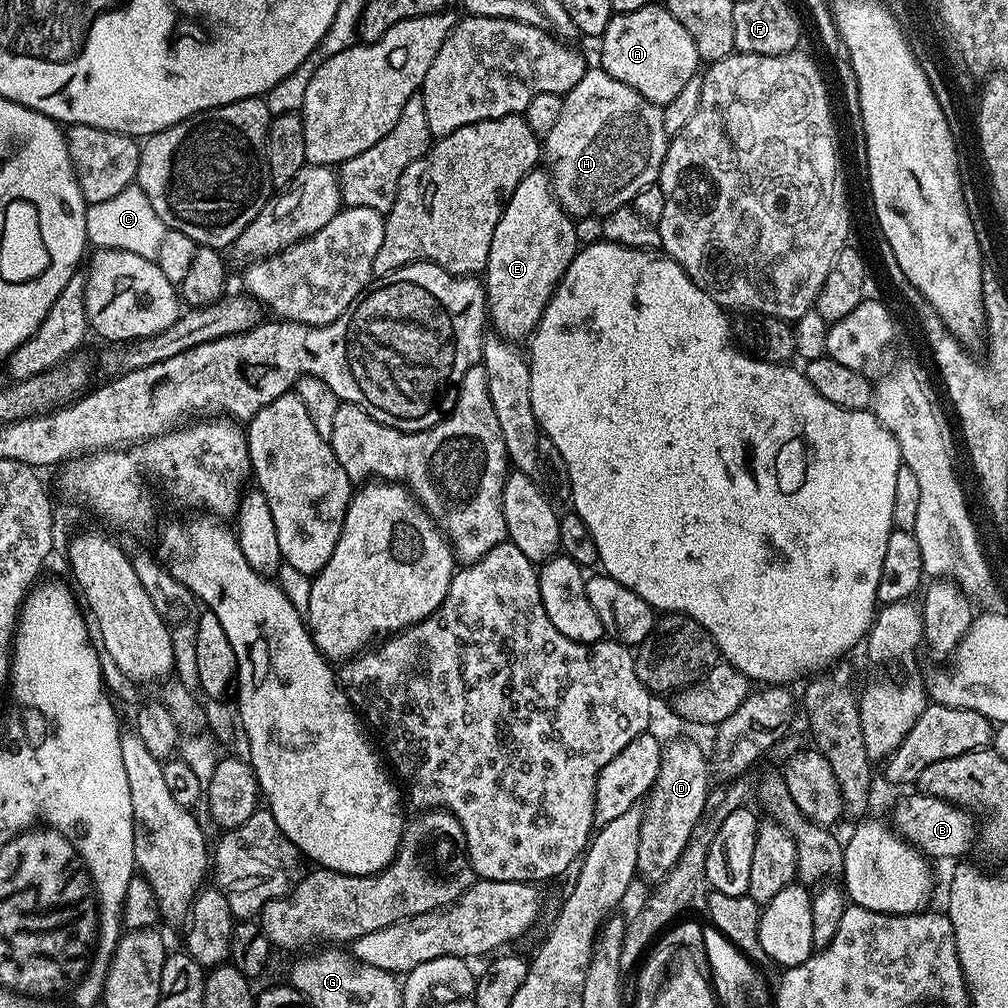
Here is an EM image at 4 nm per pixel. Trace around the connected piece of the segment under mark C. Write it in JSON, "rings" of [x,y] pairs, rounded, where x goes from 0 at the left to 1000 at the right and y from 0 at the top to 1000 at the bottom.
{"rings":[[[138,185],[121,188],[119,192],[113,192],[113,196],[105,196],[105,200],[89,202],[85,208],[83,232],[86,241],[95,248],[101,246],[123,248],[149,258],[157,252],[157,244],[161,244],[164,229],[161,216],[153,212],[149,196],[145,196],[145,192]]]}

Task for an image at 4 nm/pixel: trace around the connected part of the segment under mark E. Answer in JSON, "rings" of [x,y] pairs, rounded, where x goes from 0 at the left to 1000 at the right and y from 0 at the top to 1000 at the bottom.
{"rings":[[[540,169],[522,172],[501,200],[490,236],[486,236],[486,256],[478,271],[482,313],[491,332],[509,339],[527,334],[540,311],[540,305],[576,242],[570,234],[571,218],[552,197],[548,176]]]}

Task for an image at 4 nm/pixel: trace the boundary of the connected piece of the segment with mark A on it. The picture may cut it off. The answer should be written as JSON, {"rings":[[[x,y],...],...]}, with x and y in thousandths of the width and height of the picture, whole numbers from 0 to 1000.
{"rings":[[[655,2],[637,10],[625,10],[625,14],[610,13],[593,44],[594,66],[605,73],[605,77],[621,81],[625,89],[633,89],[637,97],[656,105],[669,101],[677,85],[691,74],[696,63],[692,50],[688,50],[688,41],[681,34],[677,22],[673,22],[673,18],[669,18]]]}

